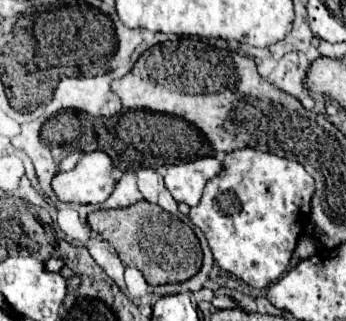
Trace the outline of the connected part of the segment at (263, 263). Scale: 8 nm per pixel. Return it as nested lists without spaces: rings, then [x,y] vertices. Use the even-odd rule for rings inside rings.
[[[240,149],[220,157],[222,171],[204,189],[202,201],[190,209],[190,221],[206,235],[214,261],[250,287],[264,289],[280,279],[310,215],[314,179],[296,161]]]

